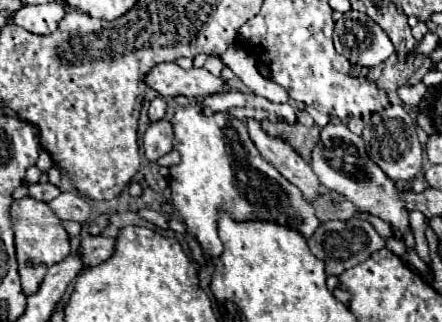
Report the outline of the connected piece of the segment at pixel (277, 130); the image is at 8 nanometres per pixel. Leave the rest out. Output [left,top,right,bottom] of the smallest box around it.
[261,121,319,159]

